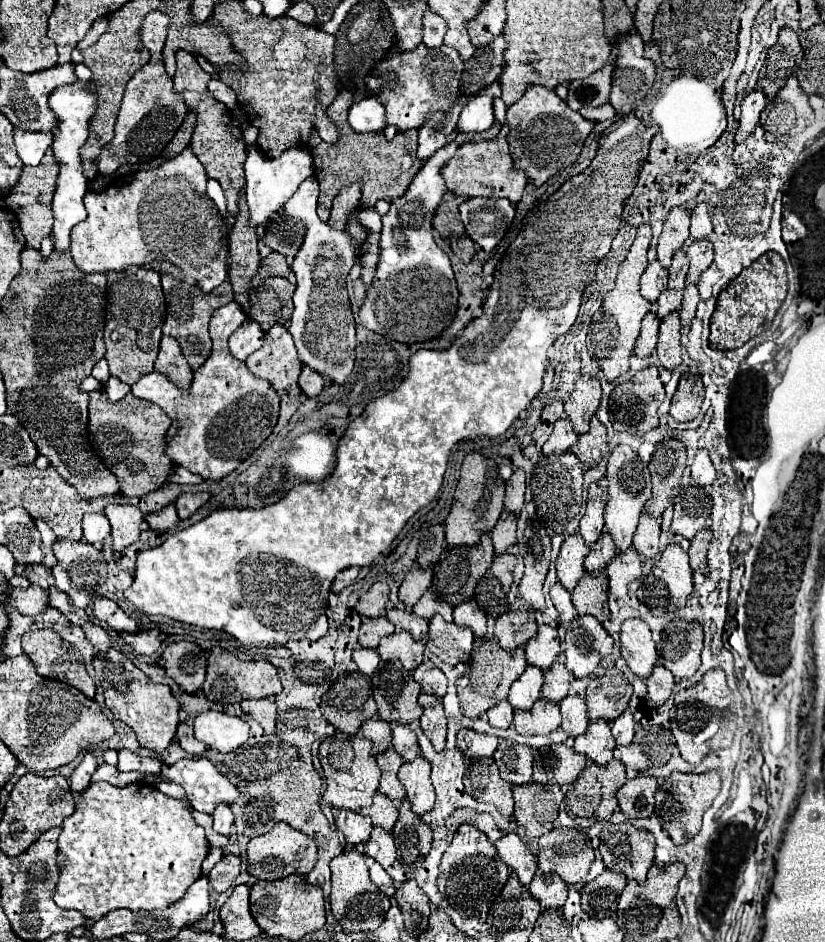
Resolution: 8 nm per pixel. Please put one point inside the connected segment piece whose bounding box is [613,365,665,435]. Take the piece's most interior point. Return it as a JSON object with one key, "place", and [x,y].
{"place":[643,393]}

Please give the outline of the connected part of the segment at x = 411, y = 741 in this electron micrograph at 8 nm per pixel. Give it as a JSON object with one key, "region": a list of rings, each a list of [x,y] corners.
{"region":[[[393,725],[393,749],[397,749],[405,761],[413,761],[419,755],[417,735],[409,725]]]}

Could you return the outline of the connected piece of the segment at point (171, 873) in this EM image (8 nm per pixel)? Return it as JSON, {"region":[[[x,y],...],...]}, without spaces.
{"region":[[[97,781],[97,783],[91,783],[83,793],[81,793],[81,799],[75,807],[75,811],[63,821],[61,825],[61,835],[59,835],[59,841],[57,841],[57,847],[59,851],[65,855],[65,865],[59,869],[59,881],[57,881],[57,887],[55,887],[55,903],[61,907],[61,909],[75,909],[75,911],[81,911],[87,919],[101,919],[105,917],[109,911],[115,911],[115,909],[131,909],[131,911],[151,911],[151,909],[165,909],[167,905],[173,905],[175,901],[179,901],[187,889],[201,877],[201,863],[203,859],[207,857],[209,853],[209,843],[207,843],[207,837],[205,837],[205,831],[203,827],[199,827],[193,817],[191,817],[191,803],[187,799],[173,799],[173,797],[167,797],[163,795],[161,791],[157,791],[153,785],[149,785],[147,781],[135,781],[131,785],[125,785],[125,787],[115,787],[115,785],[109,785],[105,781]]]}

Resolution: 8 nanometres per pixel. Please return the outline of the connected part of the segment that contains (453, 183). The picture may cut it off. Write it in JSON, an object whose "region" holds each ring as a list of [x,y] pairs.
{"region":[[[505,123],[495,139],[479,139],[479,141],[465,141],[459,145],[457,153],[447,161],[447,165],[441,169],[441,175],[445,179],[445,187],[455,195],[467,195],[467,197],[505,197],[513,203],[521,199],[521,193],[527,185],[527,175],[521,169],[515,169],[513,157],[509,153],[507,143],[509,125]]]}

